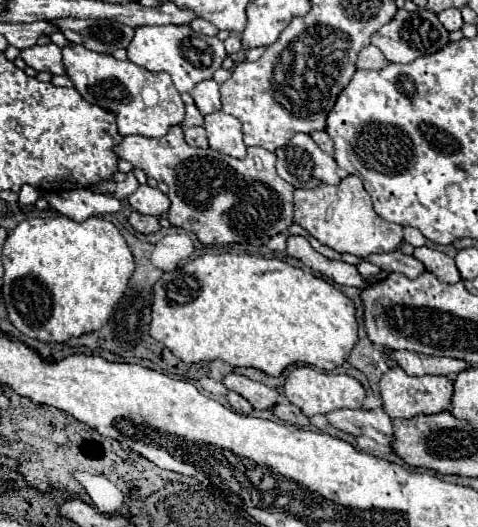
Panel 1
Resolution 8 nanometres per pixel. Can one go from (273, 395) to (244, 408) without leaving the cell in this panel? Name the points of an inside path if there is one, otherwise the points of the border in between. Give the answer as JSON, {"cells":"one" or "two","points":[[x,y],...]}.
{"cells":"two","points":[[229,391],[237,392],[237,394],[243,396],[254,409]]}

